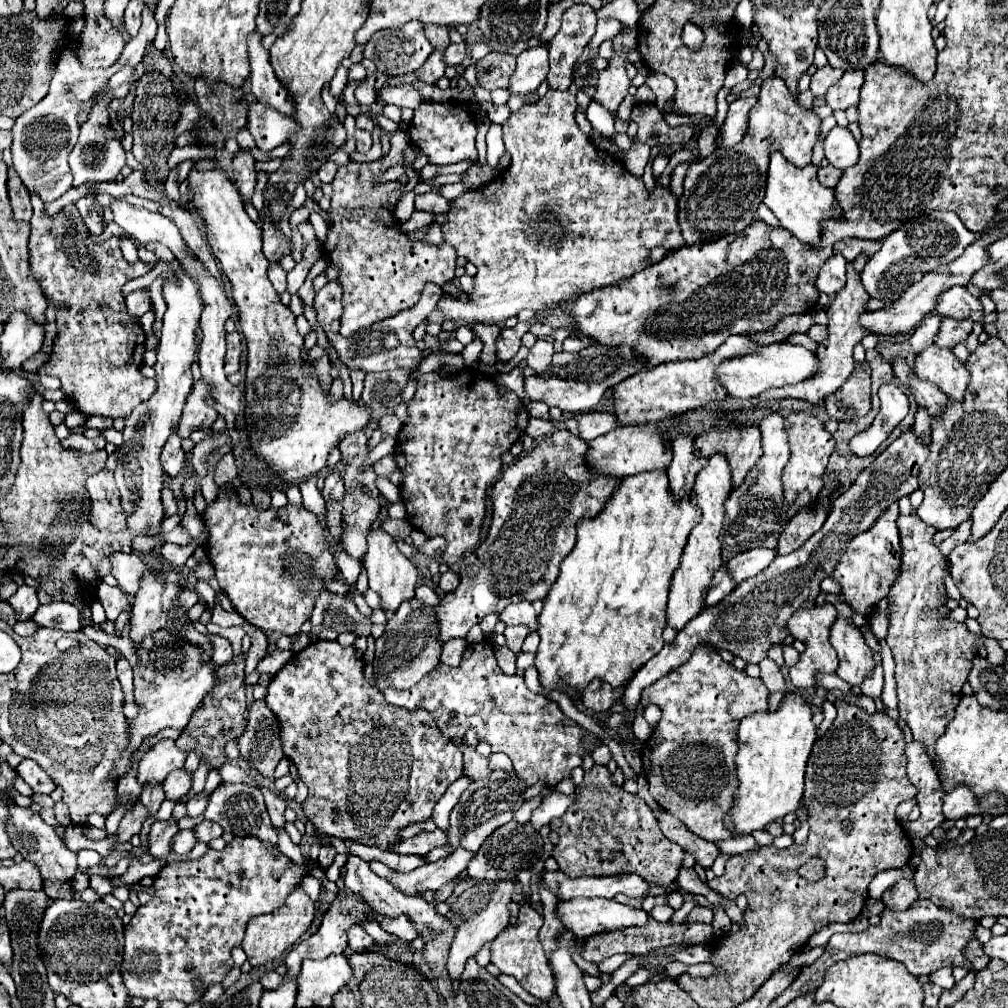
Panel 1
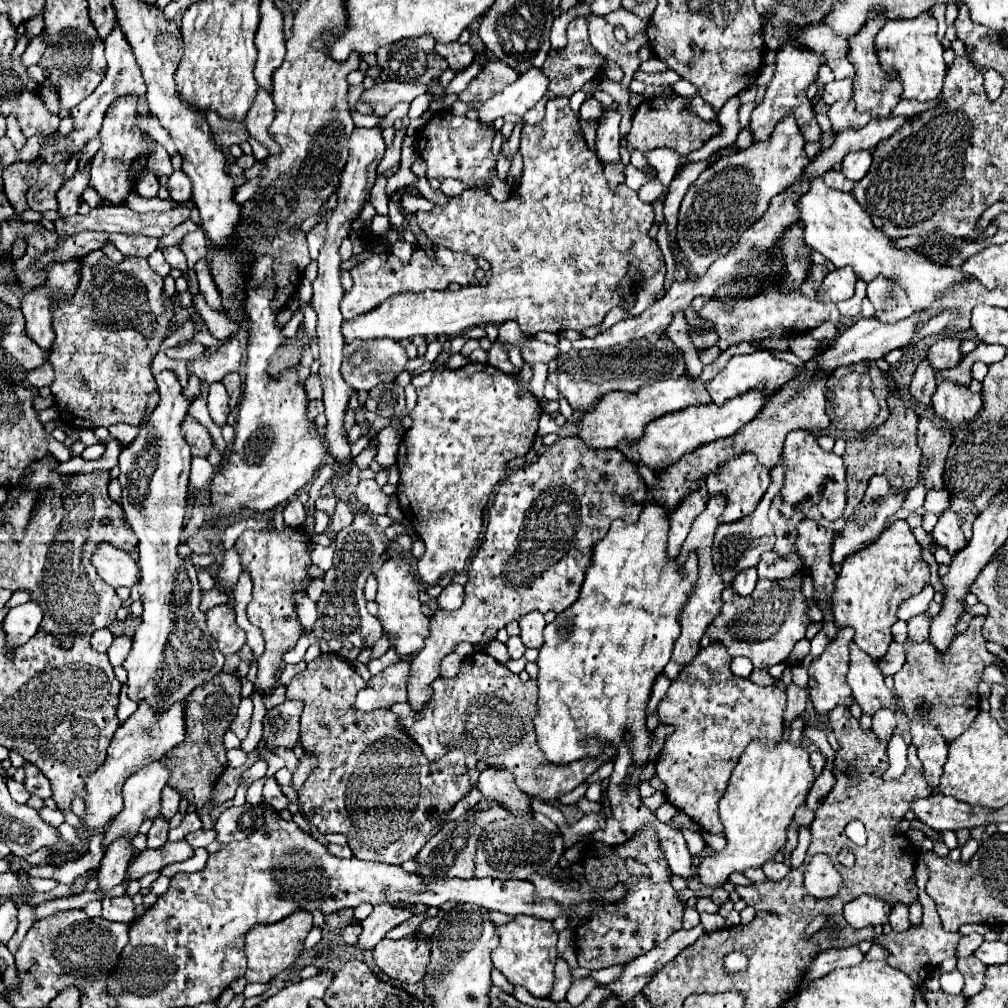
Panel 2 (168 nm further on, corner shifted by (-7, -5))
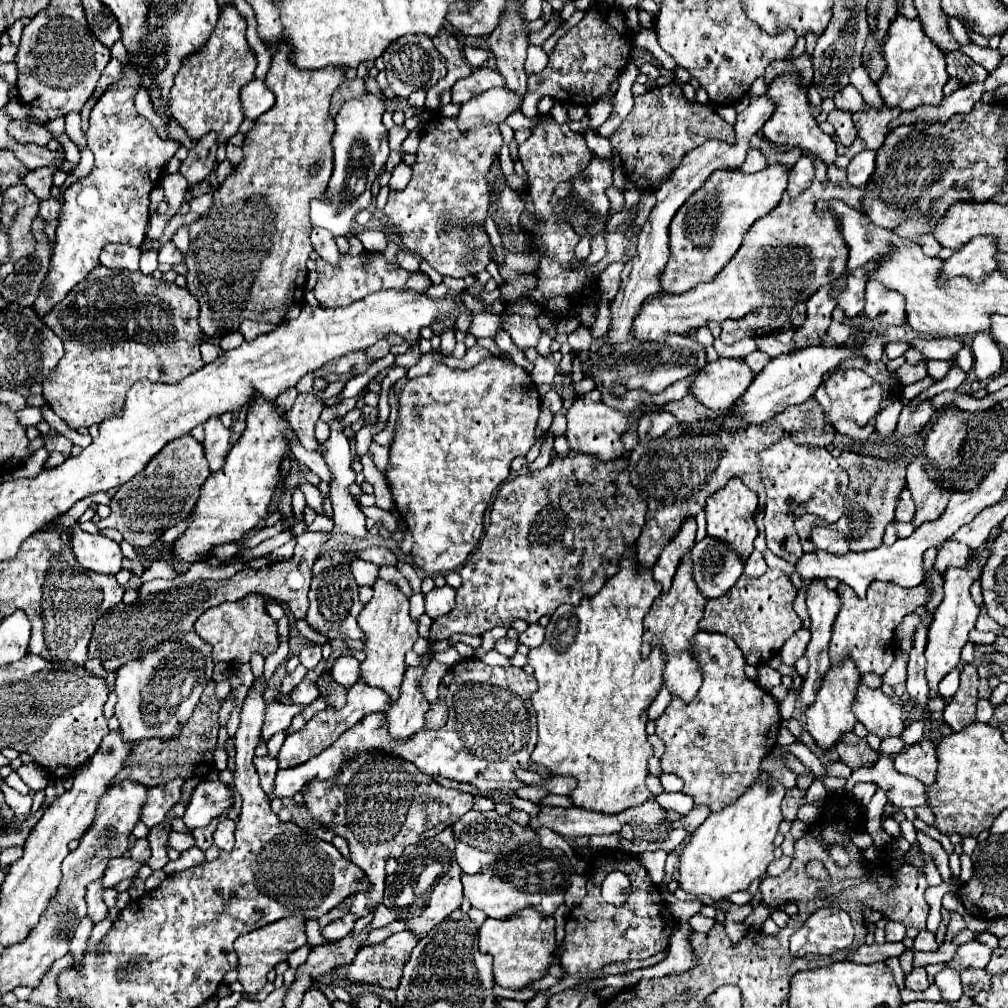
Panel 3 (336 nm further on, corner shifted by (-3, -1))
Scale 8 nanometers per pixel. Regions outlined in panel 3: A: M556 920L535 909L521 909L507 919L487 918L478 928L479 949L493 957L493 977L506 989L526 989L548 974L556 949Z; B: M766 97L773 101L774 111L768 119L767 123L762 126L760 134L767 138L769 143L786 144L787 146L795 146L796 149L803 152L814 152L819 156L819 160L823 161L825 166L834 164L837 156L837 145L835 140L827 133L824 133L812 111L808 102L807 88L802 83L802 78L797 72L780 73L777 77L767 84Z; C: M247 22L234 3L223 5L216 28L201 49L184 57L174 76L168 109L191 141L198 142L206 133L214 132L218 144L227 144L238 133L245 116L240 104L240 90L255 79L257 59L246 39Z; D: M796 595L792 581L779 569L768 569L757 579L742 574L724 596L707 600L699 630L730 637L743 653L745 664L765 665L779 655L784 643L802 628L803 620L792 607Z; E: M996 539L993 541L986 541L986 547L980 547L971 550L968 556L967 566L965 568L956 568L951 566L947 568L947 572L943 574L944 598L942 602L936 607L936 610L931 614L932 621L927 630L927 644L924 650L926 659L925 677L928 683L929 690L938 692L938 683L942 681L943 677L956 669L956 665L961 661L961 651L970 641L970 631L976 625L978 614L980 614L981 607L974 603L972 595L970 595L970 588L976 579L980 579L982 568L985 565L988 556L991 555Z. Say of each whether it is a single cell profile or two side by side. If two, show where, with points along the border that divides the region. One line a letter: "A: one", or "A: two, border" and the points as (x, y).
A: one
B: one
C: one
D: one
E: one

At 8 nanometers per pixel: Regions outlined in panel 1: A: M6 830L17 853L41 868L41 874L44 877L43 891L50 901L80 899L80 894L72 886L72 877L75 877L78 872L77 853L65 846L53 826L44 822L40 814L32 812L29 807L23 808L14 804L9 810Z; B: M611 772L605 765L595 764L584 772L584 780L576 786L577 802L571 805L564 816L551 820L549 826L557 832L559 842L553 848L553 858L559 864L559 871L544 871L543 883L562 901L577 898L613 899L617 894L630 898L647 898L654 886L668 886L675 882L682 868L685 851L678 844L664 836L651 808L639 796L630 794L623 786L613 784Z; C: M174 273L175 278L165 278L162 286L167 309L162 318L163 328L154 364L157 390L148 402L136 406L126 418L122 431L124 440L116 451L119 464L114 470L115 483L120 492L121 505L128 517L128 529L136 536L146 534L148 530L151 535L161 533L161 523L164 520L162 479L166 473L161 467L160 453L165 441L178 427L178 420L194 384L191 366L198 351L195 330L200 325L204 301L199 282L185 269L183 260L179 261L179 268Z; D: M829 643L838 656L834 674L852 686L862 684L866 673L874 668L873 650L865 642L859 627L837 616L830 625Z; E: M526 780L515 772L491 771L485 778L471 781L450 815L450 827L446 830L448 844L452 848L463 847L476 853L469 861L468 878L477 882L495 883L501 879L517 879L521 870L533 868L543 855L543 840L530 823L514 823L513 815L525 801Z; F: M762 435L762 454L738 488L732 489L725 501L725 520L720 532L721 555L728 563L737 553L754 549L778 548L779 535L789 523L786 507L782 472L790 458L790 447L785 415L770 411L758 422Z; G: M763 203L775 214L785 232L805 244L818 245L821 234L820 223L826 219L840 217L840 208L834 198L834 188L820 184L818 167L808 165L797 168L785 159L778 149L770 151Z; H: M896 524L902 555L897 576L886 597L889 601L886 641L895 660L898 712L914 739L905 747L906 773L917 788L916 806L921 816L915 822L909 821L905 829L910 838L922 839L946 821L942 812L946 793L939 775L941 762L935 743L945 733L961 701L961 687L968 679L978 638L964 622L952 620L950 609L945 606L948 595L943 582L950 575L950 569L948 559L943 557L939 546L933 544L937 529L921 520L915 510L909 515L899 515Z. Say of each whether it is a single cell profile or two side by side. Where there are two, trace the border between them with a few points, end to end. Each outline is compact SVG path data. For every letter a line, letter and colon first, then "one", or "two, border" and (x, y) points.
A: one
B: two, border (559, 871), (571, 877), (635, 872), (646, 879), (651, 885)
C: one
D: one
E: two, border (511, 820), (493, 831), (484, 840), (477, 852)
F: one
G: one
H: two, border (914, 741), (919, 742), (924, 748), (933, 769), (938, 774)

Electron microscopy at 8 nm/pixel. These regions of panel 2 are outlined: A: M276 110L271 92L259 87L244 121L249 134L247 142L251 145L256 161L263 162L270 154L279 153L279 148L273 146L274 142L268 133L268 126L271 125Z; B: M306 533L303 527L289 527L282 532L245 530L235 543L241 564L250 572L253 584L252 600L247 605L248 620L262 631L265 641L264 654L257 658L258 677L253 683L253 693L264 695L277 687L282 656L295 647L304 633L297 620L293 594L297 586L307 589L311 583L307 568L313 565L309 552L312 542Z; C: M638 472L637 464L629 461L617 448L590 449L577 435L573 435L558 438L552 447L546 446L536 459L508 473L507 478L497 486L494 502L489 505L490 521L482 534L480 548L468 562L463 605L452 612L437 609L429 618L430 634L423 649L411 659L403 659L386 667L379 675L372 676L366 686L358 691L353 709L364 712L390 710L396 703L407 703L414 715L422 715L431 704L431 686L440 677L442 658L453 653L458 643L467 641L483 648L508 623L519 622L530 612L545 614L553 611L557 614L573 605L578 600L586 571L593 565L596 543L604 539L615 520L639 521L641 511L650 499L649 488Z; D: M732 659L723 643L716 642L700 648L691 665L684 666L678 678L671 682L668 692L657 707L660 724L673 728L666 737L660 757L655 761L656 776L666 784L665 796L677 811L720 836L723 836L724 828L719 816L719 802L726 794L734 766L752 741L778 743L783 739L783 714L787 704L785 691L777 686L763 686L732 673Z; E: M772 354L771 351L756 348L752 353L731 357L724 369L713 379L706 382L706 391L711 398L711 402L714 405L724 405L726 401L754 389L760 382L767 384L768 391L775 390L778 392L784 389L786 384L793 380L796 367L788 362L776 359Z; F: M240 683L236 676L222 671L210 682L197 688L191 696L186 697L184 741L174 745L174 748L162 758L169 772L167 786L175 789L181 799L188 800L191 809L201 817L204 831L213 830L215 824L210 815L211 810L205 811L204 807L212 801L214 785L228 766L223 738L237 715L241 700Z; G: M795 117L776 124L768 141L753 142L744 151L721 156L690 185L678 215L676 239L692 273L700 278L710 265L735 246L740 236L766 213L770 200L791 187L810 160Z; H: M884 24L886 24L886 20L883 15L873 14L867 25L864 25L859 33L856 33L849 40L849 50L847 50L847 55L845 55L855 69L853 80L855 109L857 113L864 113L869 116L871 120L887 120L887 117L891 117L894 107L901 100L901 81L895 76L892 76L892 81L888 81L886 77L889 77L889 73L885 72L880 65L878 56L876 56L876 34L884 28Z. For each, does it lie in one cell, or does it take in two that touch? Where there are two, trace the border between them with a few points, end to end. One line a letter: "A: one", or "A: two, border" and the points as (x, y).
A: two, border (249, 136), (251, 135), (258, 140), (270, 153)
B: one
C: two, border (411, 659), (406, 684), (407, 702)
D: one
E: one
F: one
G: one
H: one

